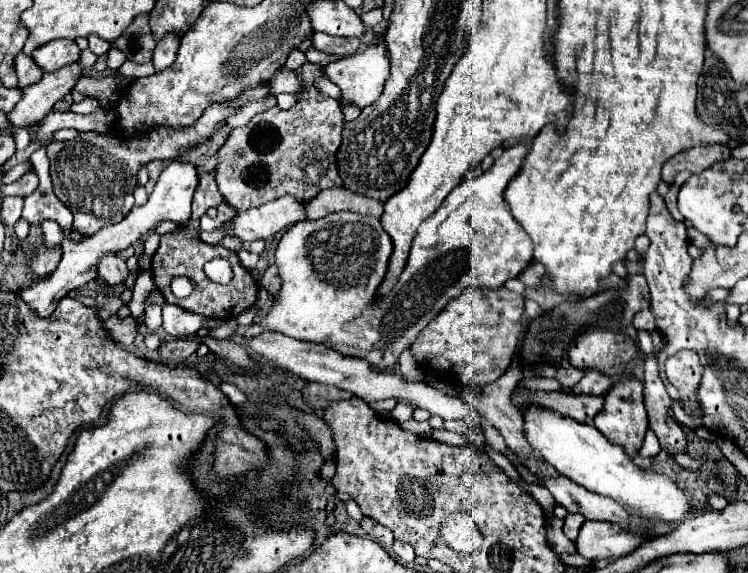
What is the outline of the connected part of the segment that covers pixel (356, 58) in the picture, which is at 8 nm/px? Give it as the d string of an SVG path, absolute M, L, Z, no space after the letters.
M378 36L376 44L370 46L368 50L364 50L362 54L352 54L352 56L346 56L338 62L324 66L326 78L340 88L338 102L340 104L354 104L358 108L366 108L380 98L380 94L384 90L384 82L388 78L388 72L390 72L390 64L386 60L386 44L384 44L382 36Z

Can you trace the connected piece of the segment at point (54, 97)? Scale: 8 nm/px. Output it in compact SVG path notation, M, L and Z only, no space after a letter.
M72 64L60 68L56 72L48 72L40 82L22 90L22 100L8 112L8 122L14 128L30 128L40 122L52 106L72 90L76 80L80 78L80 64Z

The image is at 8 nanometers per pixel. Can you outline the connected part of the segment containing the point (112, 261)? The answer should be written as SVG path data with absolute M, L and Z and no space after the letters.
M106 254L98 262L98 276L102 276L112 286L122 286L122 278L126 278L126 274L128 274L126 260L122 260L116 254Z

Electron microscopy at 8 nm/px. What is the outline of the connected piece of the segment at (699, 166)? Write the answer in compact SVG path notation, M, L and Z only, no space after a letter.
M700 144L696 148L684 150L682 154L676 154L662 166L662 180L666 184L674 182L674 176L682 170L690 172L702 172L710 168L714 162L730 158L730 148L724 144Z

